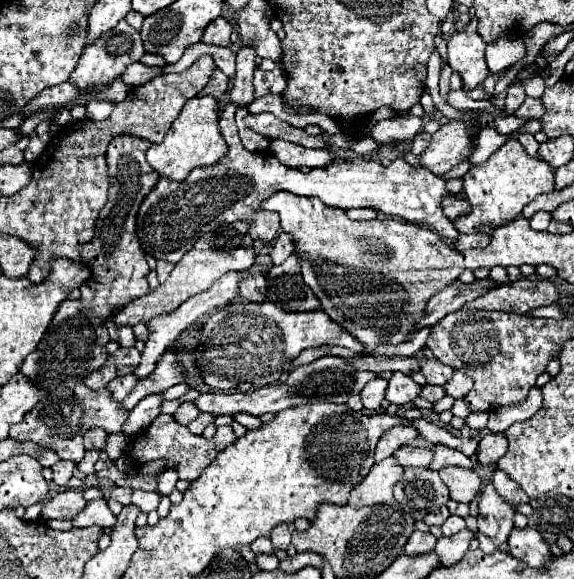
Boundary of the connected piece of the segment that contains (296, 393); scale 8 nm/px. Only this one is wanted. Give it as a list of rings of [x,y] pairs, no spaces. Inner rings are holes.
[[[322,357],[312,361],[310,365],[296,367],[290,373],[290,379],[278,385],[266,385],[252,393],[202,393],[196,399],[196,405],[202,413],[212,415],[248,413],[260,417],[264,413],[280,413],[284,409],[300,407],[306,403],[346,403],[352,395],[358,395],[370,379],[374,379],[372,371],[356,371],[340,357]]]

